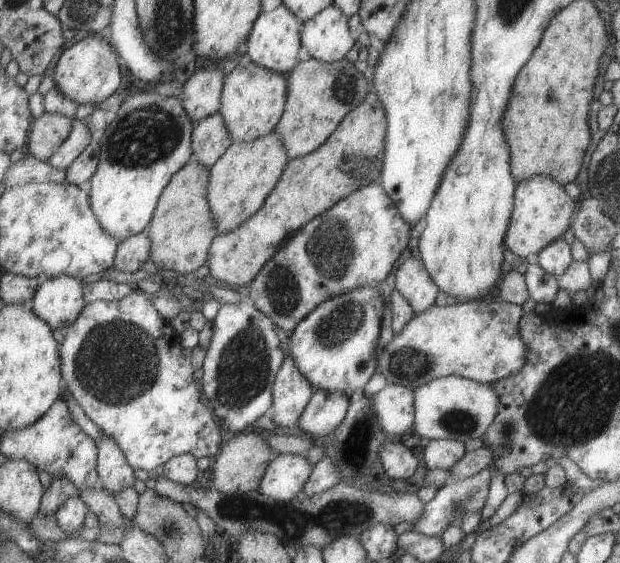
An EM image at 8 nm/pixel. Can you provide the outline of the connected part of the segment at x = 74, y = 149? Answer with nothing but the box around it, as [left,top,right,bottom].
[46,118,92,170]

